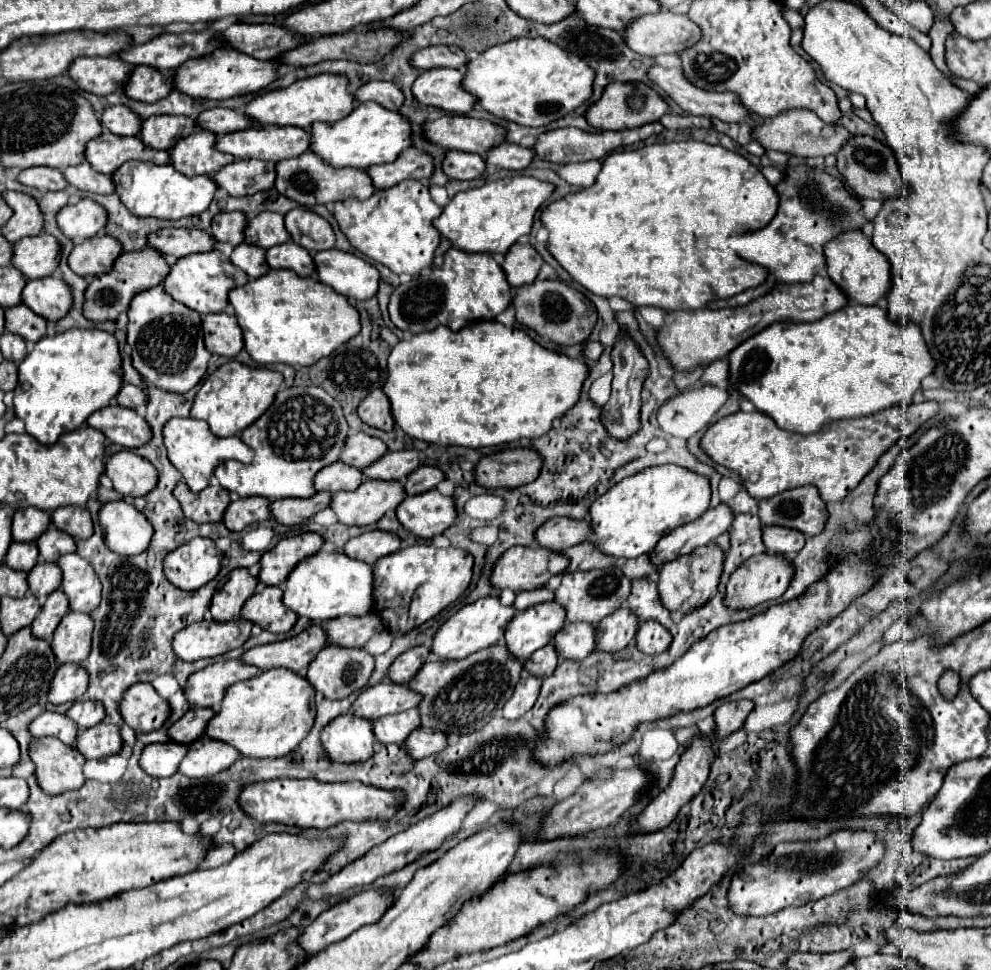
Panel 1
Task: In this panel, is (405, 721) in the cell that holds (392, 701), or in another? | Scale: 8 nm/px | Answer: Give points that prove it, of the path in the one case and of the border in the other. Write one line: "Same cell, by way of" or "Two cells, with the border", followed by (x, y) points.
Two cells, with the border (373, 721), (376, 721), (378, 718), (389, 716), (390, 714), (399, 714), (400, 712), (405, 712), (406, 710), (411, 710), (418, 707)

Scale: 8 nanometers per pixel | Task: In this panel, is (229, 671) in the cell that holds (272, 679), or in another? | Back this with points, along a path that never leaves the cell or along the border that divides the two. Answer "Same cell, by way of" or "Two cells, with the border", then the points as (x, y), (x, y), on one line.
Two cells, with the border (216, 712), (222, 703), (223, 695), (226, 695), (227, 687), (254, 678), (254, 676), (259, 674), (259, 671)

